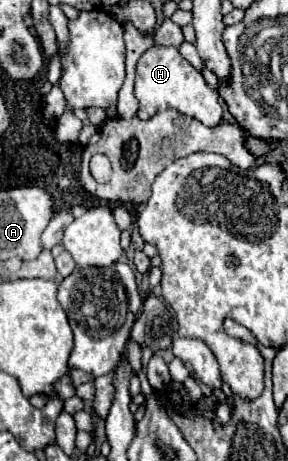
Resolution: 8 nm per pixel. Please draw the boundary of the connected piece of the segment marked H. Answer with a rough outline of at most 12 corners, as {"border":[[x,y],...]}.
{"border":[[172,45],[136,65],[138,119],[178,109],[214,127],[218,93]]}

